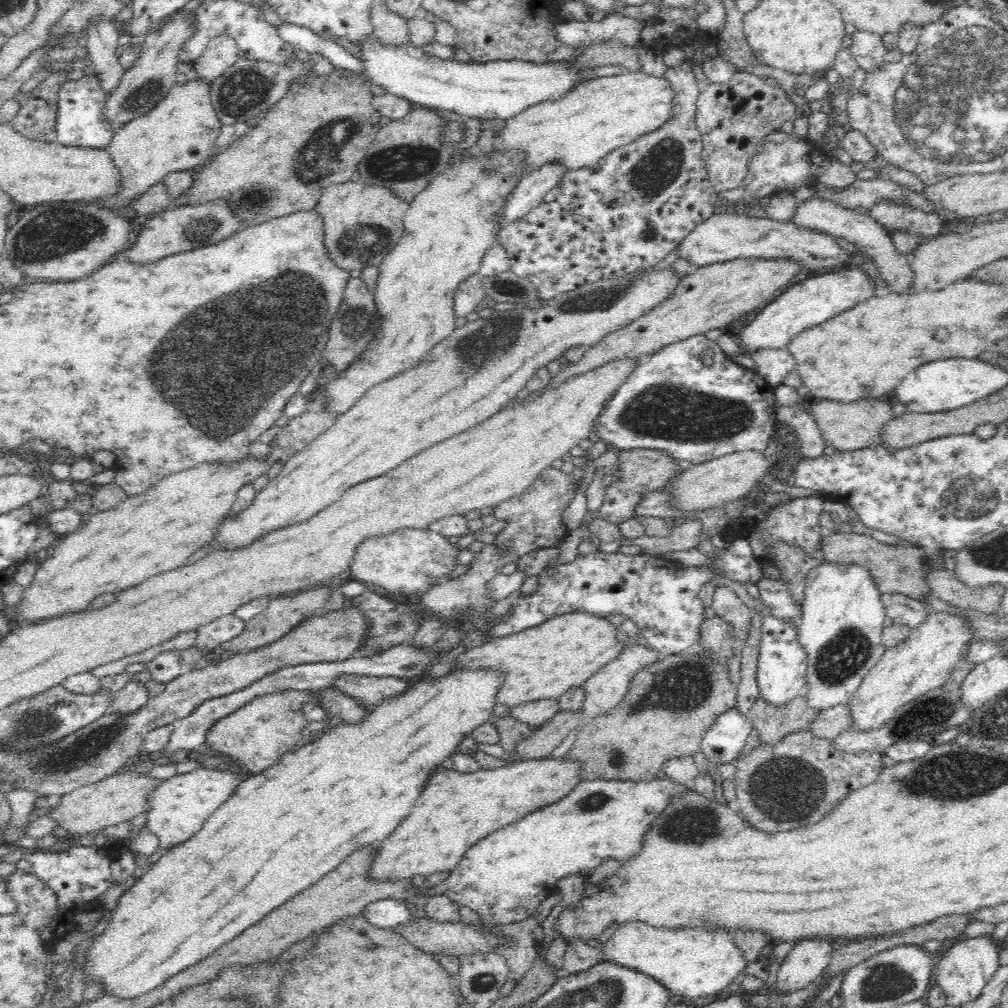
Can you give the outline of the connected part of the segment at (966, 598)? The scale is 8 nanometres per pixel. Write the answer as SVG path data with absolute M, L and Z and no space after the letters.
M951 567L944 570L941 568L930 570L930 572L926 574L926 581L928 581L928 585L930 585L931 592L949 604L959 606L960 608L972 608L990 615L1000 614L1000 600L1002 600L1002 594L1004 594L1007 588L1006 585L998 584L970 587L970 585L966 585L964 581L960 581Z

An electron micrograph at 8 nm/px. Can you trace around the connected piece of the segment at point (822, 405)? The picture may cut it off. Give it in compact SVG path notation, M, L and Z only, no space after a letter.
M887 398L862 399L848 403L822 399L813 400L807 410L818 425L827 446L833 446L838 451L851 451L872 447L880 442L882 426L886 426L895 418L892 407L892 402Z

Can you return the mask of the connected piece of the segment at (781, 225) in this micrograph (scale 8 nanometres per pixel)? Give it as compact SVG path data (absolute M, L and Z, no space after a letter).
M734 213L714 214L711 218L703 220L679 244L677 255L700 267L747 258L792 259L800 263L802 270L815 275L828 272L836 266L840 267L850 260L851 254L840 247L832 235L792 221L750 218L746 214Z

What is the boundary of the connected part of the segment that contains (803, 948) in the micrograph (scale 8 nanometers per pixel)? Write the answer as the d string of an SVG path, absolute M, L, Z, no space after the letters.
M814 938L794 946L779 966L776 990L796 992L815 982L832 960L832 943L830 938Z

